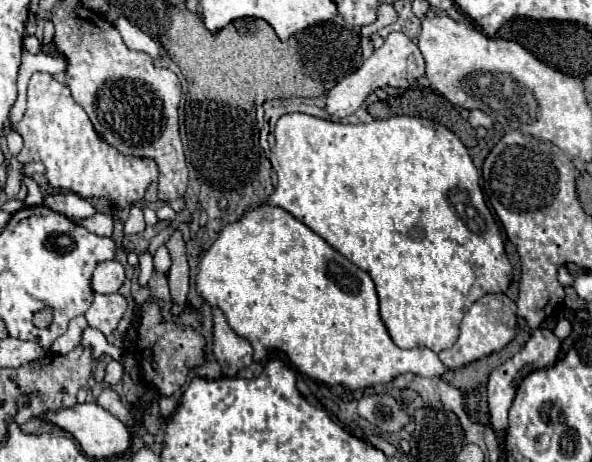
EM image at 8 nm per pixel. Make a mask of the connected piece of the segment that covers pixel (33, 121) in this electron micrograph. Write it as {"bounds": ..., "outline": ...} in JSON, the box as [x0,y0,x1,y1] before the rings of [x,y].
{"bounds":[16,73,158,207],"outline":[[[34,73],[28,83],[28,107],[20,123],[16,123],[16,131],[24,139],[24,147],[18,155],[18,159],[26,165],[30,161],[42,161],[46,165],[46,177],[50,185],[54,185],[60,191],[72,191],[82,197],[106,197],[118,207],[126,207],[138,199],[144,197],[146,187],[158,179],[156,163],[150,159],[136,159],[136,157],[124,157],[122,153],[116,153],[110,145],[104,145],[100,141],[98,133],[92,129],[92,123],[88,121],[88,115],[84,109],[72,99],[70,89],[58,81],[52,79],[48,73]]]}

